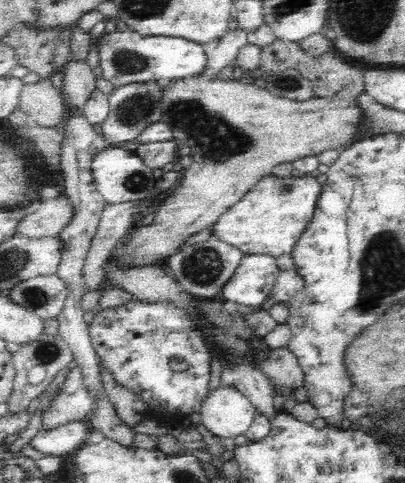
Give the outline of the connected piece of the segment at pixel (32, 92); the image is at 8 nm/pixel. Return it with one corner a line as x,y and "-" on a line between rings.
39,78
20,88
18,109
40,127
53,127
62,115
62,97
52,80

